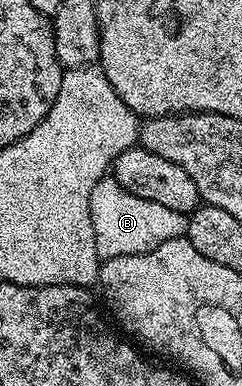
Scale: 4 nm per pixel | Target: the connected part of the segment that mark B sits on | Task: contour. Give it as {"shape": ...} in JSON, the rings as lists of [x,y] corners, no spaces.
{"shape":[[[104,176],[93,188],[91,215],[97,252],[103,260],[144,254],[157,248],[157,244],[165,244],[165,240],[184,237],[187,232],[188,215],[173,212],[173,208],[165,208],[162,204],[153,204],[153,200],[137,196],[126,190],[114,176]]]}

